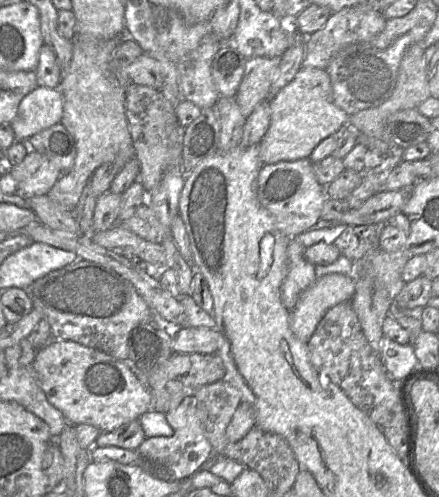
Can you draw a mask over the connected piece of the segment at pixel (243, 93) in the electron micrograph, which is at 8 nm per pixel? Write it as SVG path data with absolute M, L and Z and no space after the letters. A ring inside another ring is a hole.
M253 57L246 59L245 72L235 95L244 118L261 102L270 99L270 87L279 67L281 57Z

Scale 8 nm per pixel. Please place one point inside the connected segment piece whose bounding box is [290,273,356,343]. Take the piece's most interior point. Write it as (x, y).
(329, 290)

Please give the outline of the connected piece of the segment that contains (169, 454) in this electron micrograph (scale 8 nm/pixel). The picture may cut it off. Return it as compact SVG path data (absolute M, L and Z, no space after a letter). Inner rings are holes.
M185 397L179 406L165 414L168 424L173 429L170 437L146 437L138 448L141 458L164 466L174 481L188 480L204 465L214 453L206 436L203 424L195 407L194 397Z

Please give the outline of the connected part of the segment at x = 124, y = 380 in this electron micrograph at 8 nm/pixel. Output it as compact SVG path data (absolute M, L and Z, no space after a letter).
M51 340L37 351L33 367L48 401L62 412L69 424L87 424L97 427L101 432L110 432L151 410L151 394L135 376L130 364L98 349L72 340Z

